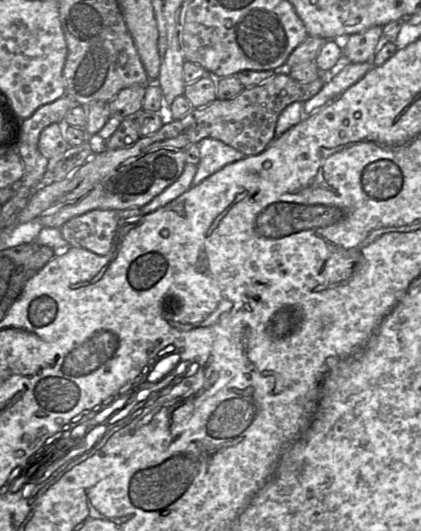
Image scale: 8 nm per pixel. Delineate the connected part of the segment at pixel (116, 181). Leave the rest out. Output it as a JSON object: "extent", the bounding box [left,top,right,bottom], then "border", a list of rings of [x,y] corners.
{"extent":[38,149,186,228],"border":[[[161,149],[146,154],[121,167],[110,177],[104,178],[83,197],[61,208],[49,211],[47,214],[41,214],[38,219],[43,227],[60,228],[71,218],[91,210],[106,209],[120,211],[130,207],[142,207],[173,184],[182,174],[186,164],[186,152],[184,150]]]}

